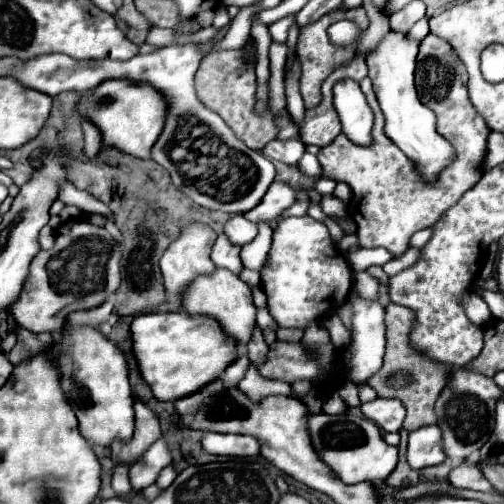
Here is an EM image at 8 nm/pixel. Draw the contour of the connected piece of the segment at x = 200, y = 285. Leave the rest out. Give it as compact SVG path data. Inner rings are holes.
M215 269L211 275L199 275L195 277L189 287L183 289L179 295L181 309L187 313L205 313L221 321L221 325L233 335L239 343L247 343L251 337L251 329L255 325L255 305L251 297L251 287L241 281L235 273L227 269Z

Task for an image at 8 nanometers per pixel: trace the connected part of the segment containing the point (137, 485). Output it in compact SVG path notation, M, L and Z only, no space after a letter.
M159 437L133 465L131 465L131 485L135 491L145 489L147 485L155 483L159 471L171 463L171 453L167 449L167 443L163 437Z

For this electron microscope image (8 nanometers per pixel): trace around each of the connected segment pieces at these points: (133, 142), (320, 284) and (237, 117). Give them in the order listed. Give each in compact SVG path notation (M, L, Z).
M107 79L89 97L83 97L79 115L91 119L103 133L103 145L119 147L139 159L151 157L151 147L163 133L167 121L167 99L165 95L145 81L131 79Z
M287 217L273 233L269 265L261 269L261 287L267 293L269 313L281 327L301 327L325 317L331 307L341 307L353 285L353 273L329 237L321 221L303 217Z
M245 49L217 51L207 55L195 75L195 91L199 101L207 109L215 111L247 147L261 151L269 141L277 137L277 127L273 123L271 111L267 111L265 115L257 115L253 111L255 89L257 89L255 65L245 63L245 55L247 55Z

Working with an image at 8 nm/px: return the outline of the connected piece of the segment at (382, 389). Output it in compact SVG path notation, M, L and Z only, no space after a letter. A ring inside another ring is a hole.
M391 303L385 309L385 325L387 325L387 353L385 353L385 361L383 367L371 375L371 379L367 379L367 383L377 391L379 397L397 397L403 401L405 409L407 409L407 417L405 417L405 425L403 429L413 431L425 425L435 425L435 399L439 397L439 389L443 387L443 383L447 383L447 367L439 367L439 363L431 363L431 359L423 359L421 355L415 355L415 351L411 351L407 347L407 331L411 327L411 311L405 307L399 307L395 303ZM395 375L407 375L409 383L395 387L391 385L391 377Z

